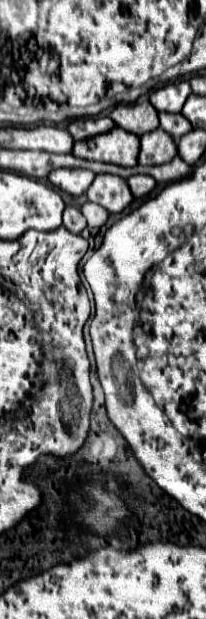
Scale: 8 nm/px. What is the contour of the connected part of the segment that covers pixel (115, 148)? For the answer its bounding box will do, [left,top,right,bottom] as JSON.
[72,127,140,167]

